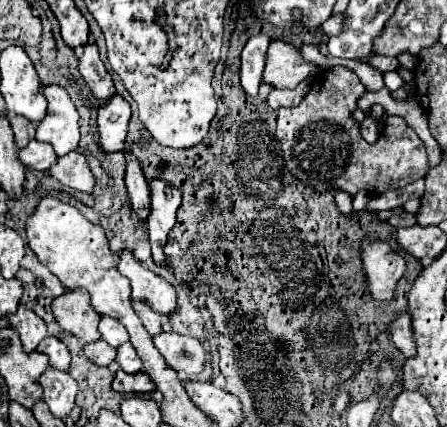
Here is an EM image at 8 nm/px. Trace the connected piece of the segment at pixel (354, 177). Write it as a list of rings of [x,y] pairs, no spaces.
[[[334,66],[312,80],[310,92],[298,106],[278,110],[276,136],[286,168],[304,186],[316,192],[344,190],[352,196],[360,190],[380,194],[402,188],[428,172],[426,148],[404,118],[390,116],[374,144],[362,138],[360,122],[352,118],[352,112],[358,110],[358,98],[364,92],[366,86],[356,72],[346,66]]]

